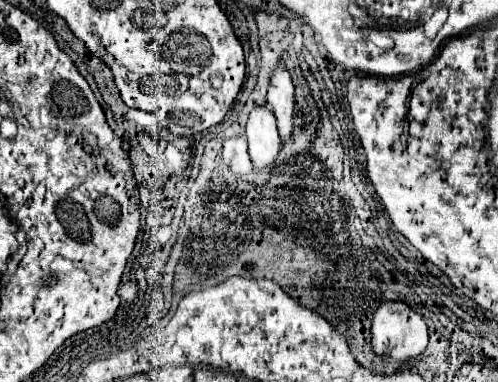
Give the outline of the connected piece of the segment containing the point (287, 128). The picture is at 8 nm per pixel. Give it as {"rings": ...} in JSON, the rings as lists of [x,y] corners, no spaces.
{"rings":[[[278,63],[268,87],[268,103],[278,119],[280,139],[286,143],[292,137],[292,115],[294,115],[294,85],[284,63]]]}

